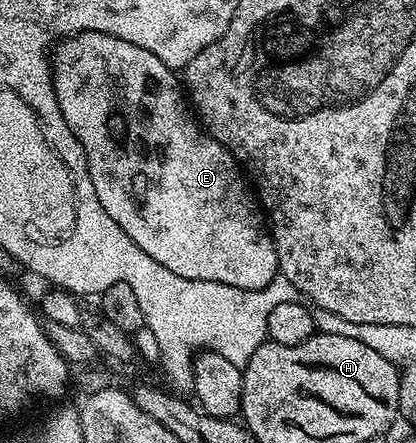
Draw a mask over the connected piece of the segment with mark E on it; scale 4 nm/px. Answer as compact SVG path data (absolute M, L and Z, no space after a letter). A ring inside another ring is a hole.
M82 30L78 34L69 34L63 40L57 41L50 54L50 65L52 67L52 87L58 100L57 107L66 120L72 135L82 144L84 155L88 161L90 180L94 180L94 192L104 211L124 229L126 236L130 236L130 240L134 240L134 244L138 244L138 248L142 248L142 252L146 252L154 260L158 260L158 264L170 268L170 272L174 272L178 276L221 282L243 290L260 290L277 277L276 247L273 246L271 237L266 233L266 222L262 217L261 207L258 205L245 175L238 169L237 163L229 154L228 149L215 142L212 135L201 129L195 121L193 121L194 123L188 122L187 116L184 115L184 106L180 103L180 90L176 87L176 78L172 75L175 74L173 67L162 64L162 60L158 60L158 56L154 56L154 52L150 52L138 44L116 38L113 34L103 34L97 30Z

